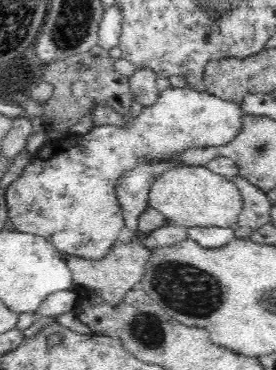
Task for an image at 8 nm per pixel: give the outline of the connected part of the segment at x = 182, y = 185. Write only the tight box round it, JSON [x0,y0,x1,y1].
[149,165,243,230]

